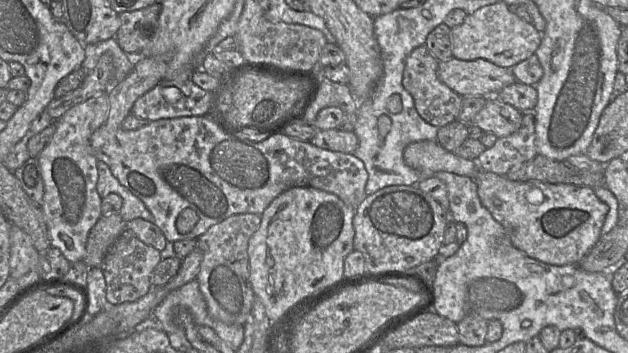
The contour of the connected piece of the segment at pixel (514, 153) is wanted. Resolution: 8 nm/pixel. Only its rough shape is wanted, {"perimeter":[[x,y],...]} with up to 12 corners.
{"perimeter":[[534,113],[473,161],[505,176],[537,155]]}

